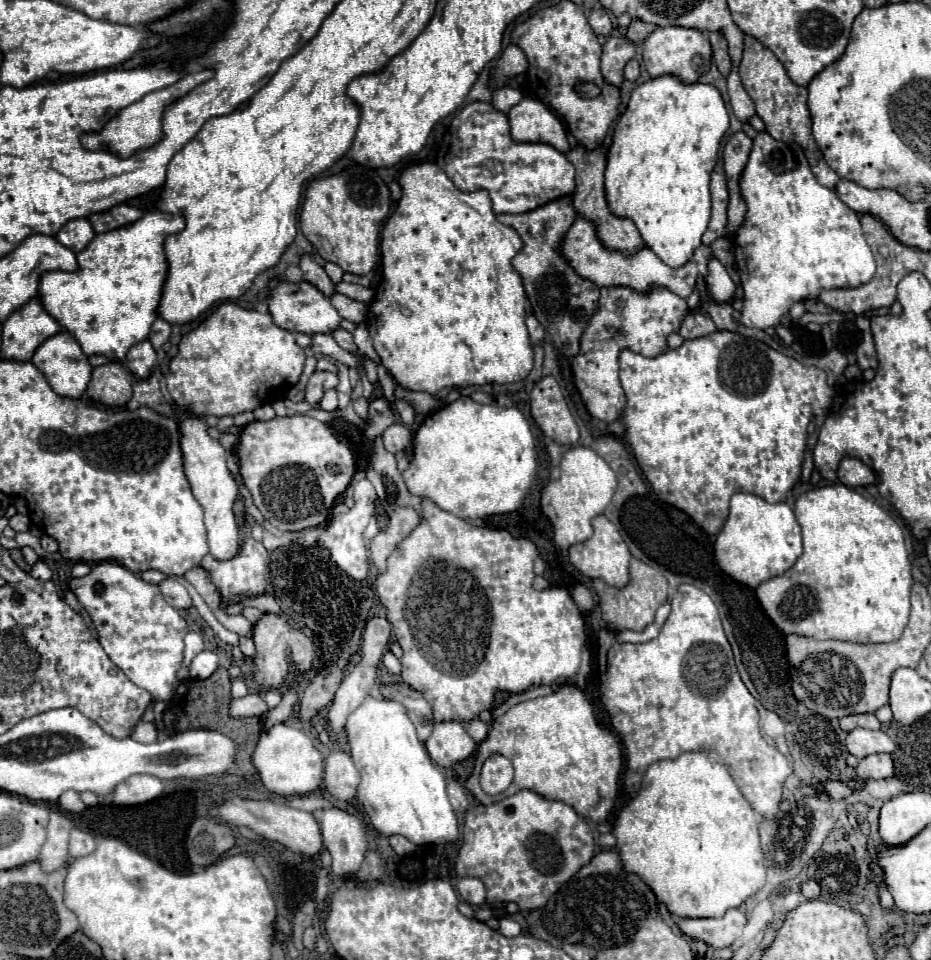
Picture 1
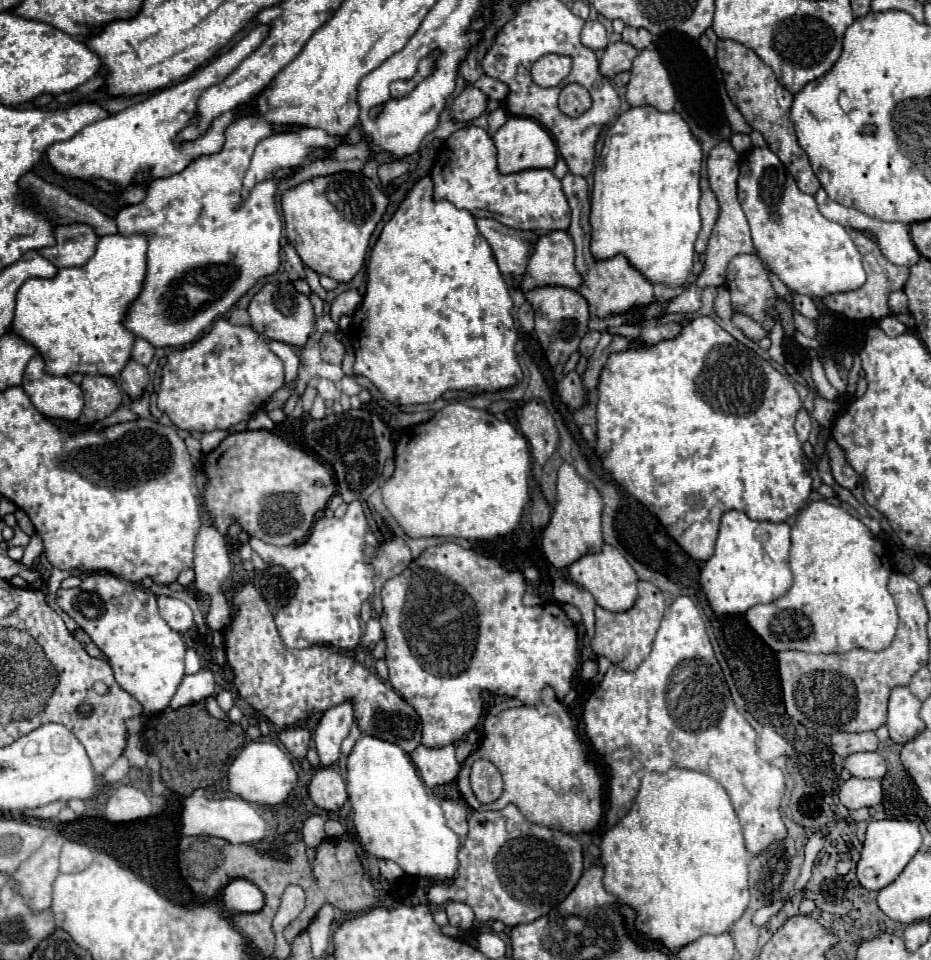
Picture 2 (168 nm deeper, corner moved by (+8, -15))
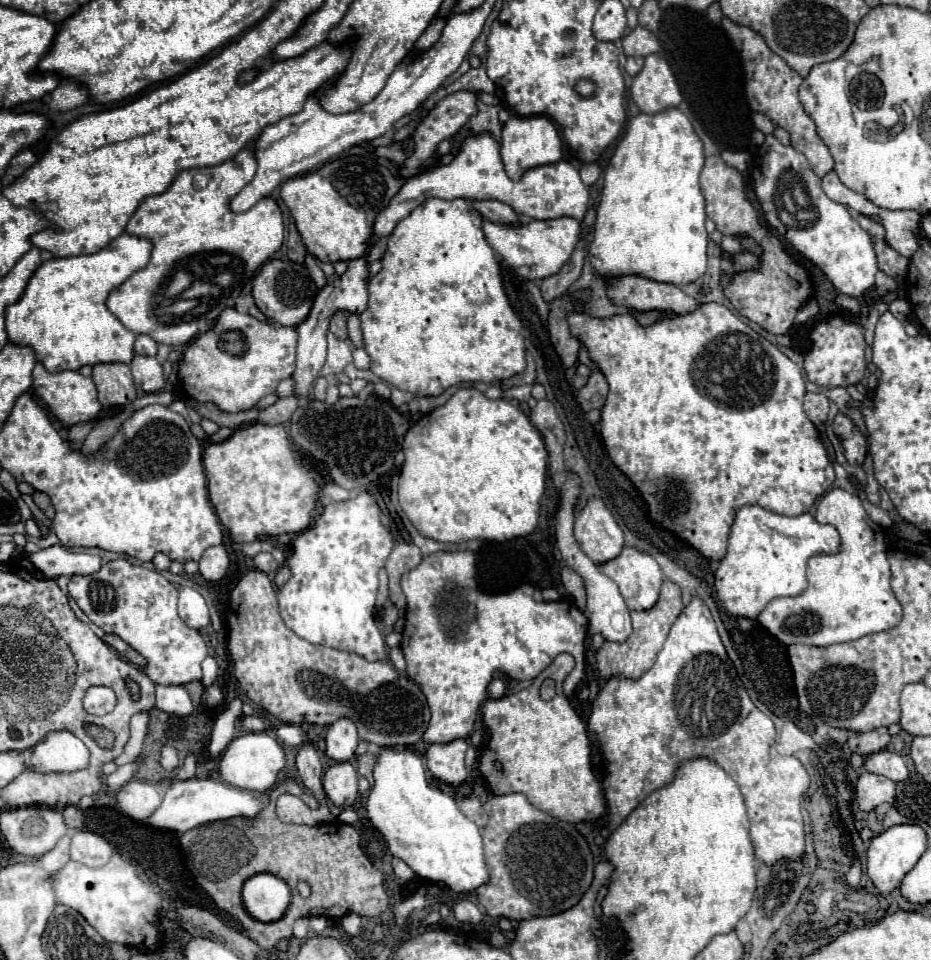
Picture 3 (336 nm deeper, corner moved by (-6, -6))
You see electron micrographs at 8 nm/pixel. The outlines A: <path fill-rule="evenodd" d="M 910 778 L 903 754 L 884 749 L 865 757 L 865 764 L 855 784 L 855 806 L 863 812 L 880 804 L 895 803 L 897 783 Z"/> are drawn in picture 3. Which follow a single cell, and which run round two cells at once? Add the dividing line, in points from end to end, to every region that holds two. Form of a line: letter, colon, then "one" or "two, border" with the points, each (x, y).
A: two, border (862, 770), (885, 775), (896, 783)

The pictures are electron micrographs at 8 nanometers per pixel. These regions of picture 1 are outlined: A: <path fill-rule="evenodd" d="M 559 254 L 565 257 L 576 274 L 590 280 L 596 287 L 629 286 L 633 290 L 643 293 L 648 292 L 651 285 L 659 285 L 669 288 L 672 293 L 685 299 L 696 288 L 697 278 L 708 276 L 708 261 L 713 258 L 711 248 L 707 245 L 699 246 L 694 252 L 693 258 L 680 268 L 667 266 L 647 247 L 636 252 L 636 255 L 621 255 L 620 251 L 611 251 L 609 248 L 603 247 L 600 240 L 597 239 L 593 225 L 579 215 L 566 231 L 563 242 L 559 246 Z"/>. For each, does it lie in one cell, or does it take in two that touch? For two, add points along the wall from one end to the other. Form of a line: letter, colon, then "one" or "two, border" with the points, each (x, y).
A: one

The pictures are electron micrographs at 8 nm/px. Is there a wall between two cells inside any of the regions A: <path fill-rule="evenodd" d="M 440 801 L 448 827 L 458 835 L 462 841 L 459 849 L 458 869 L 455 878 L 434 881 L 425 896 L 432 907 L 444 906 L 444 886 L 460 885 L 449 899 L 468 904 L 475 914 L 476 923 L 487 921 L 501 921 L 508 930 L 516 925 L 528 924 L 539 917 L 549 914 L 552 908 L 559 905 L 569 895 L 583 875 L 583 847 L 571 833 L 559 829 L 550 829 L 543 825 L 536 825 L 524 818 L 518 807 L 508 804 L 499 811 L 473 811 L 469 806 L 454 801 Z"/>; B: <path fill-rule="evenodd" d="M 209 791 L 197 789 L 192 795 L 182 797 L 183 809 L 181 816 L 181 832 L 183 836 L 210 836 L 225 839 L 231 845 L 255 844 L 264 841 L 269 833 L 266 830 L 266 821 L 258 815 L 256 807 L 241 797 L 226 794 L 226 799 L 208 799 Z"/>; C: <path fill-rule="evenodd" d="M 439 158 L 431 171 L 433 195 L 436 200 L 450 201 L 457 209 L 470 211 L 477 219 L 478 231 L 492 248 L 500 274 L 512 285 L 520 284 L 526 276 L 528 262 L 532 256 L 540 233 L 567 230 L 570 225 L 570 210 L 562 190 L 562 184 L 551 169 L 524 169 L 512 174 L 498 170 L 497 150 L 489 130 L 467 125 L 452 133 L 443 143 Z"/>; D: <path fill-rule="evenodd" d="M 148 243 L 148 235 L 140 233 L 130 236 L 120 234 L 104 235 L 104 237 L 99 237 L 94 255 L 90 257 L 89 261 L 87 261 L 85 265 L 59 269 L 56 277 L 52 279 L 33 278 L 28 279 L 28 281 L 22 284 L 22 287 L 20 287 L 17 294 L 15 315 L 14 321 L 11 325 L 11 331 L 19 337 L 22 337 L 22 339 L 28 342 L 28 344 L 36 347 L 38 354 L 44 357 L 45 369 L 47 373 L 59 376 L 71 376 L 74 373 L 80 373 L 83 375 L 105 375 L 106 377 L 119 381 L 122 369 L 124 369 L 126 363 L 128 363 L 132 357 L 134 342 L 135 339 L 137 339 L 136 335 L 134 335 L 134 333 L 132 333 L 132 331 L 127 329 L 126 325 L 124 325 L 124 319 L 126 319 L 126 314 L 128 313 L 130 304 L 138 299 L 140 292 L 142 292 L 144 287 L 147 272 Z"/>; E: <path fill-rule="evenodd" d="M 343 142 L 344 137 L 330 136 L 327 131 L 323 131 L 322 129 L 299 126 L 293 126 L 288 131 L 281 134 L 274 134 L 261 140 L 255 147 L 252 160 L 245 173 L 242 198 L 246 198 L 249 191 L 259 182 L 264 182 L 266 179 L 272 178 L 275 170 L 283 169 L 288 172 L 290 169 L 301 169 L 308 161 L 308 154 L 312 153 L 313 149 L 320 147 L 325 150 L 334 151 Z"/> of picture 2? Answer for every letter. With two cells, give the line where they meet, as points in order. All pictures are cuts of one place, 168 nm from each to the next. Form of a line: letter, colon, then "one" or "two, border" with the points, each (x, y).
A: two, border (470, 810), (466, 818), (467, 832), (462, 841)
B: one
C: two, border (477, 219), (481, 217), (494, 218), (511, 228), (533, 230), (539, 233)
D: one
E: one

